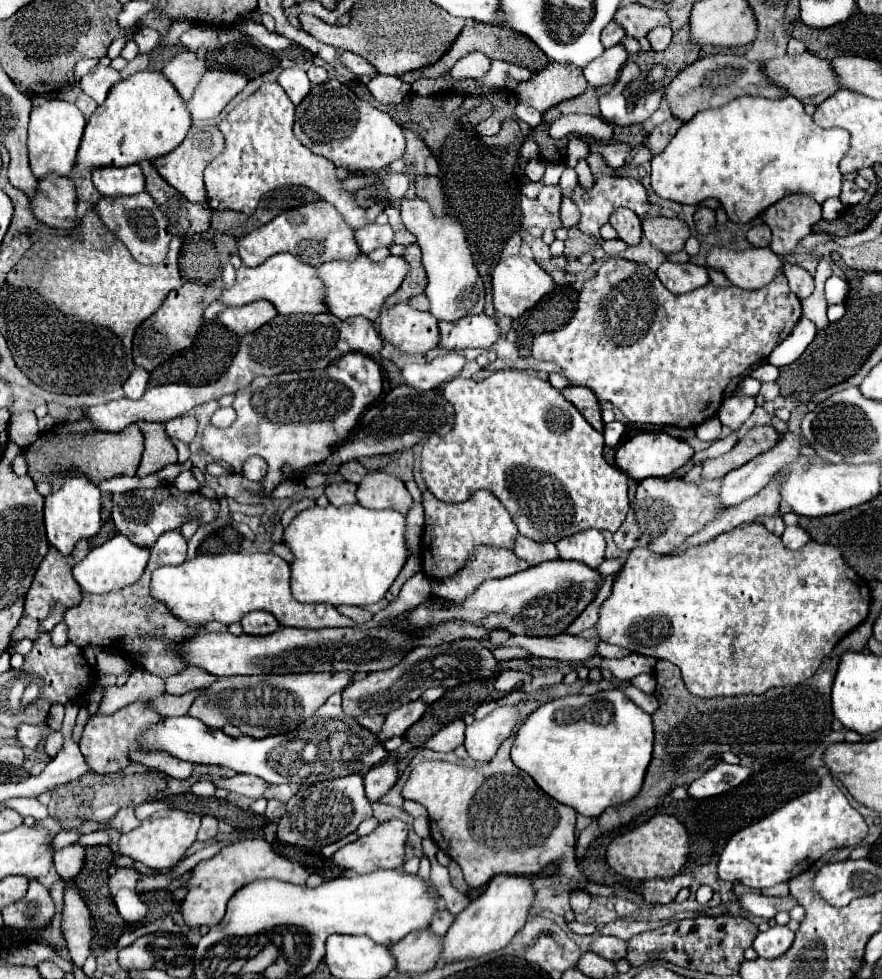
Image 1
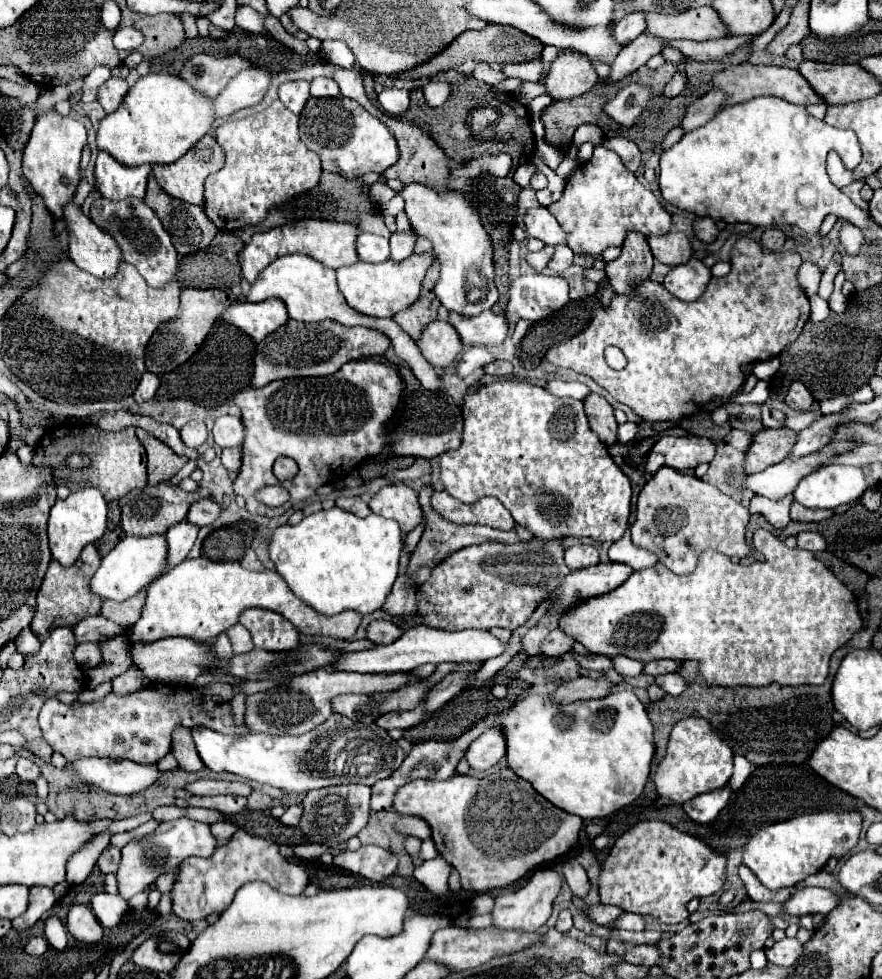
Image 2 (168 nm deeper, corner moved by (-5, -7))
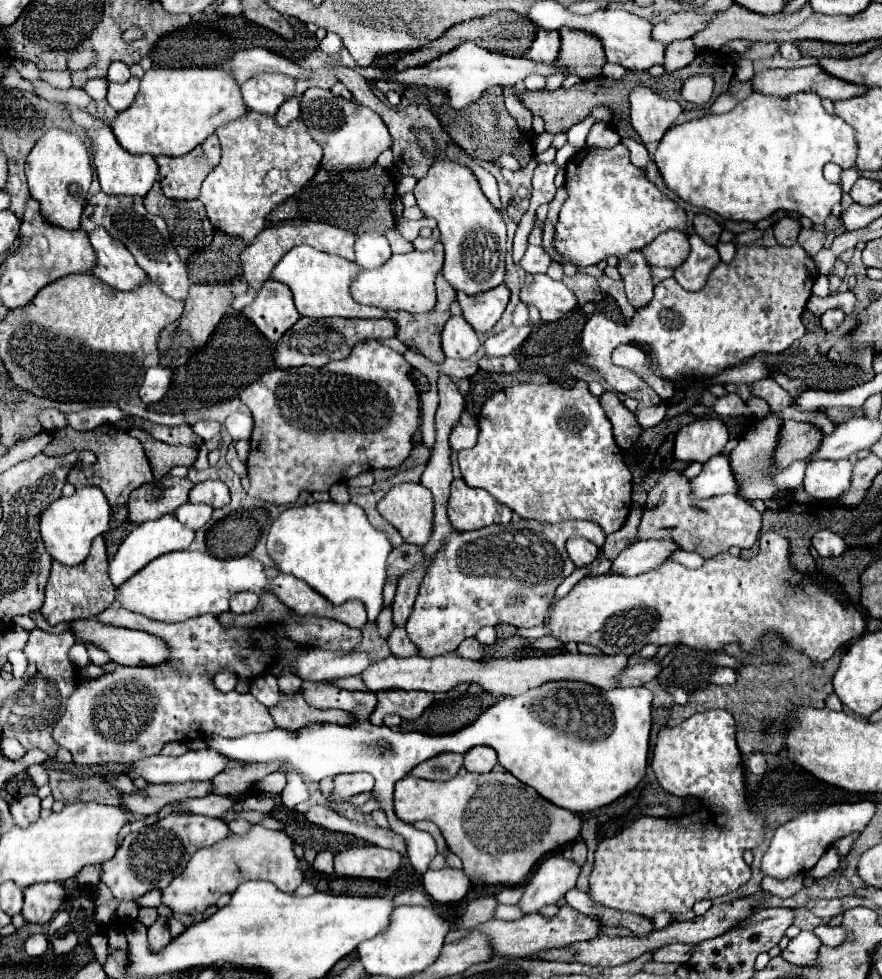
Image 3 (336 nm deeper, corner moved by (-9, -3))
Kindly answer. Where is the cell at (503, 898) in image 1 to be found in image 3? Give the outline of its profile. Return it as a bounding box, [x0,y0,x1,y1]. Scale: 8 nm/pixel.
[518,854,580,912]

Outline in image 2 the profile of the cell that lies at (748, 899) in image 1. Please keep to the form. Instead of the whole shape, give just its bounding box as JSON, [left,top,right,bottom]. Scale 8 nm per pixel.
[782,888,838,918]

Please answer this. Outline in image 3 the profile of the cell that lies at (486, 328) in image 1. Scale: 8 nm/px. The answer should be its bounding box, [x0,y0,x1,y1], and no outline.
[456,284,510,334]

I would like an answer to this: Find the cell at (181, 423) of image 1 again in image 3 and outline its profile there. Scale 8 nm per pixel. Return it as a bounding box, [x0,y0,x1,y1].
[192,420,222,440]

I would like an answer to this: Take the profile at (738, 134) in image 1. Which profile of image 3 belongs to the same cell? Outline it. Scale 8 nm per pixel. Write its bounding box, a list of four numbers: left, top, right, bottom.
[654,92,858,226]

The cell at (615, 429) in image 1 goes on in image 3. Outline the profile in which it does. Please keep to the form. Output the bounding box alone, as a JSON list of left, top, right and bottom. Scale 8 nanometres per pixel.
[636,404,666,428]

